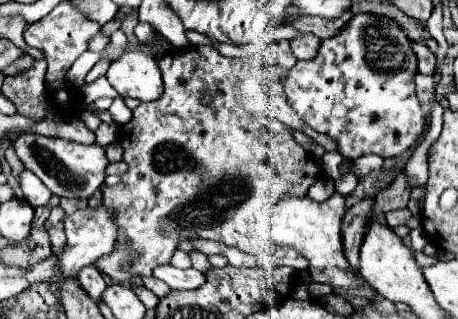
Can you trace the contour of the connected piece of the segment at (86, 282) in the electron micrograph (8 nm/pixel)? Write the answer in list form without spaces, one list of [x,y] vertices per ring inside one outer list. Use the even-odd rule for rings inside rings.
[[[85,266],[81,268],[81,274],[77,274],[77,282],[81,284],[81,288],[93,298],[93,300],[101,300],[101,294],[105,290],[105,280],[101,276],[101,272],[97,272],[97,268],[93,266]]]

